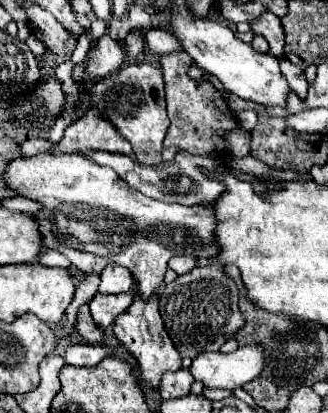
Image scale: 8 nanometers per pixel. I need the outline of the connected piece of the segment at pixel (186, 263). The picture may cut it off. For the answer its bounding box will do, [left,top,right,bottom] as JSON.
[169,257,195,275]

